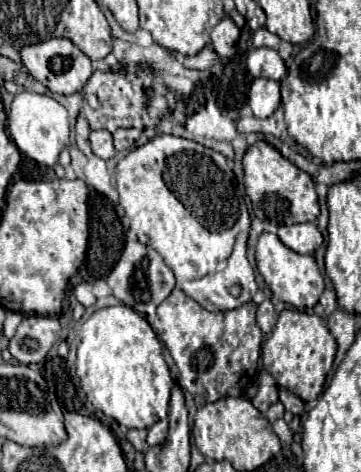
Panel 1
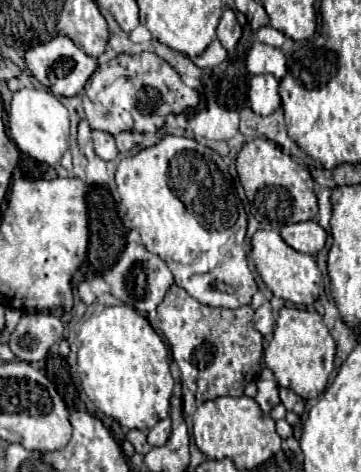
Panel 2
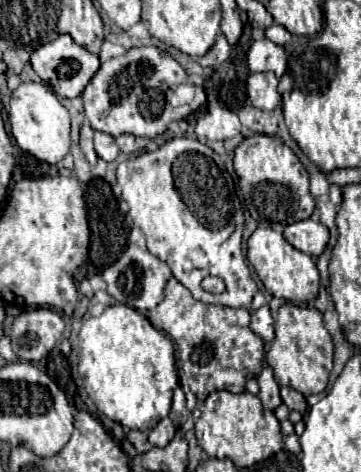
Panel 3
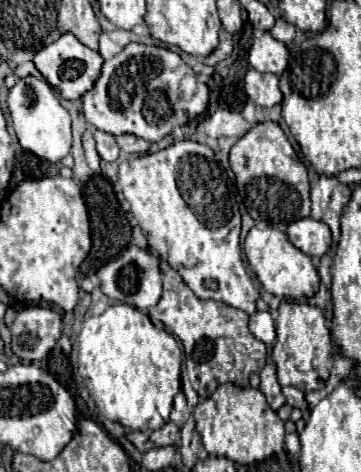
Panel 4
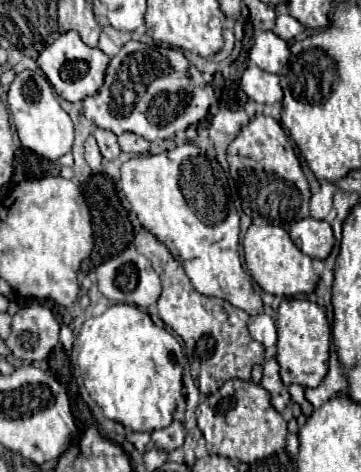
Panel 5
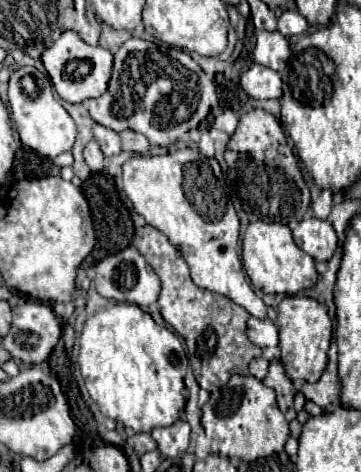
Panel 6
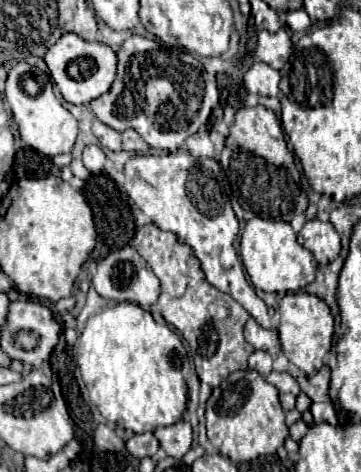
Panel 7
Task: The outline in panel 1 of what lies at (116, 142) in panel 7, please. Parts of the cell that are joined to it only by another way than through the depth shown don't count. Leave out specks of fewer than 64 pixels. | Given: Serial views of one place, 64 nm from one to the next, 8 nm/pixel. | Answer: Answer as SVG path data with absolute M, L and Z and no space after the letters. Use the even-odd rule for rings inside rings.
M108 130L90 132L90 146L92 146L92 152L102 160L110 160L116 154L112 144L112 134Z

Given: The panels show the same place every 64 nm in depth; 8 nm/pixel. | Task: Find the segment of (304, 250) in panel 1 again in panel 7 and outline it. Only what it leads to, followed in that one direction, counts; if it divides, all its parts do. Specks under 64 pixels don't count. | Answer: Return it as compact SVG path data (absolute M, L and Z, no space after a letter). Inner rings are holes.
M308 220L298 232L298 242L312 252L318 264L330 264L340 252L340 236L330 222Z

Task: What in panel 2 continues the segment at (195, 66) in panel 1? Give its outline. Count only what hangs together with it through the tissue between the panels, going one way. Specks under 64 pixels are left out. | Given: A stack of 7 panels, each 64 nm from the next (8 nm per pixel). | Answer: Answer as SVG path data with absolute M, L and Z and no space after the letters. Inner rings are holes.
M214 40L214 42L212 42L200 56L196 56L192 62L194 62L198 68L210 68L210 66L220 64L224 58L226 58L226 50L220 46L218 40Z

